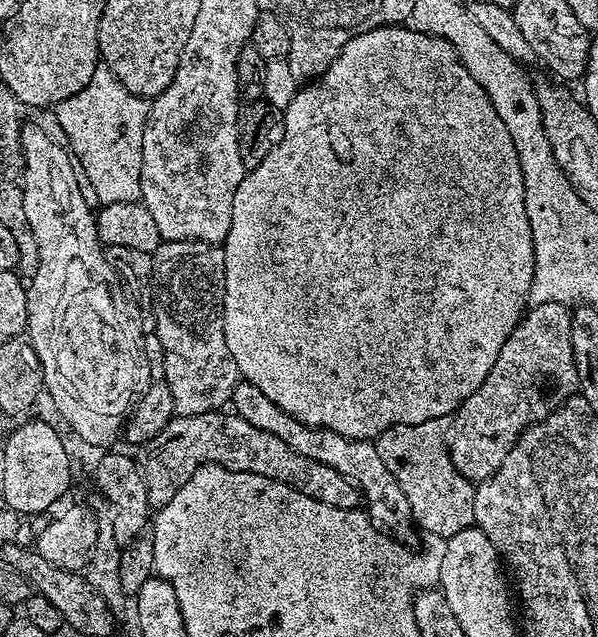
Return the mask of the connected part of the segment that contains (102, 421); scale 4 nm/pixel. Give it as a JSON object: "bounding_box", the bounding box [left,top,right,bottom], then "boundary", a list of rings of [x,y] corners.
{"bounding_box":[21,121,155,447],"boundary":[[[25,121],[21,124],[21,152],[25,158],[25,170],[21,180],[23,213],[25,214],[27,225],[31,229],[31,233],[35,237],[35,245],[39,249],[39,265],[35,269],[35,273],[28,280],[25,293],[27,297],[27,317],[29,318],[27,338],[39,357],[41,368],[43,369],[43,377],[45,378],[45,391],[47,395],[53,398],[53,403],[57,406],[58,413],[73,426],[74,433],[83,442],[90,443],[93,447],[105,447],[108,443],[116,441],[117,434],[120,431],[122,434],[133,408],[145,396],[150,383],[153,382],[155,372],[151,366],[150,356],[148,354],[145,356],[145,351],[141,348],[141,339],[137,336],[137,331],[133,328],[132,321],[117,308],[117,303],[113,300],[113,282],[116,284],[119,276],[107,261],[105,247],[101,242],[101,238],[97,236],[97,221],[94,208],[89,207],[87,201],[83,201],[83,193],[79,193],[79,181],[77,180],[79,171],[75,166],[74,160],[71,158],[70,152],[47,137],[47,133],[43,133],[43,130],[34,121]]]}

